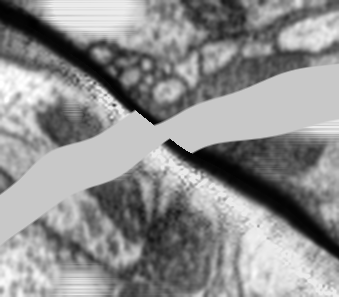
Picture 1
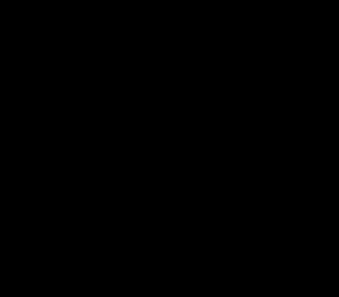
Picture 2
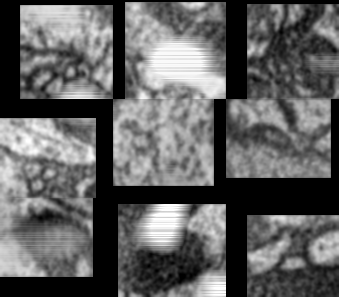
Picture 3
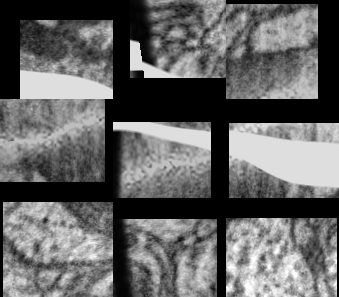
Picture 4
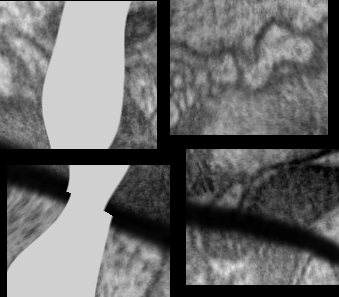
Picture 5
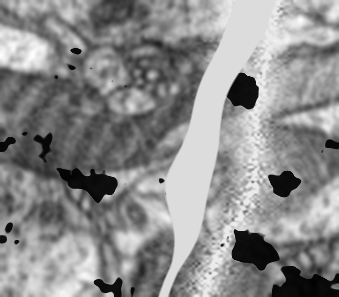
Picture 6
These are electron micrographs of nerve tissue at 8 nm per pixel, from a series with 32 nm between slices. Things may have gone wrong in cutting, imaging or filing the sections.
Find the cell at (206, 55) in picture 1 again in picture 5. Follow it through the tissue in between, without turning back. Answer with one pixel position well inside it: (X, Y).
(37, 64)

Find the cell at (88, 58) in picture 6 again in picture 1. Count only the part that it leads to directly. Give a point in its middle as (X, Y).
(191, 72)

